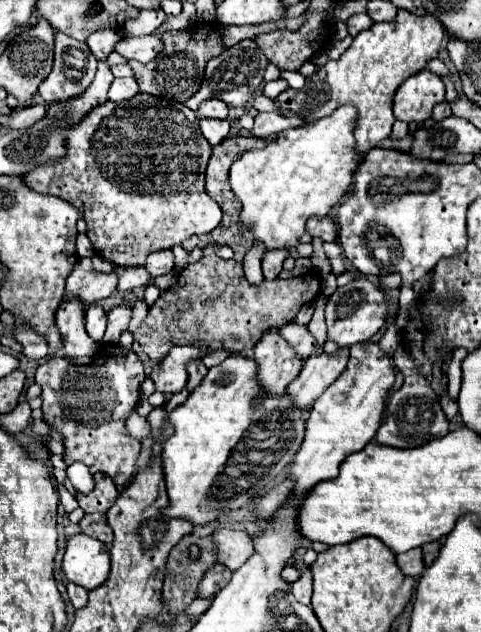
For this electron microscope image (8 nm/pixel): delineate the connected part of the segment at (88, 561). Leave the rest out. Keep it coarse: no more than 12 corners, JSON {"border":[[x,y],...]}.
{"border":[[85,534],[69,538],[63,572],[93,590],[109,578],[111,556]]}

